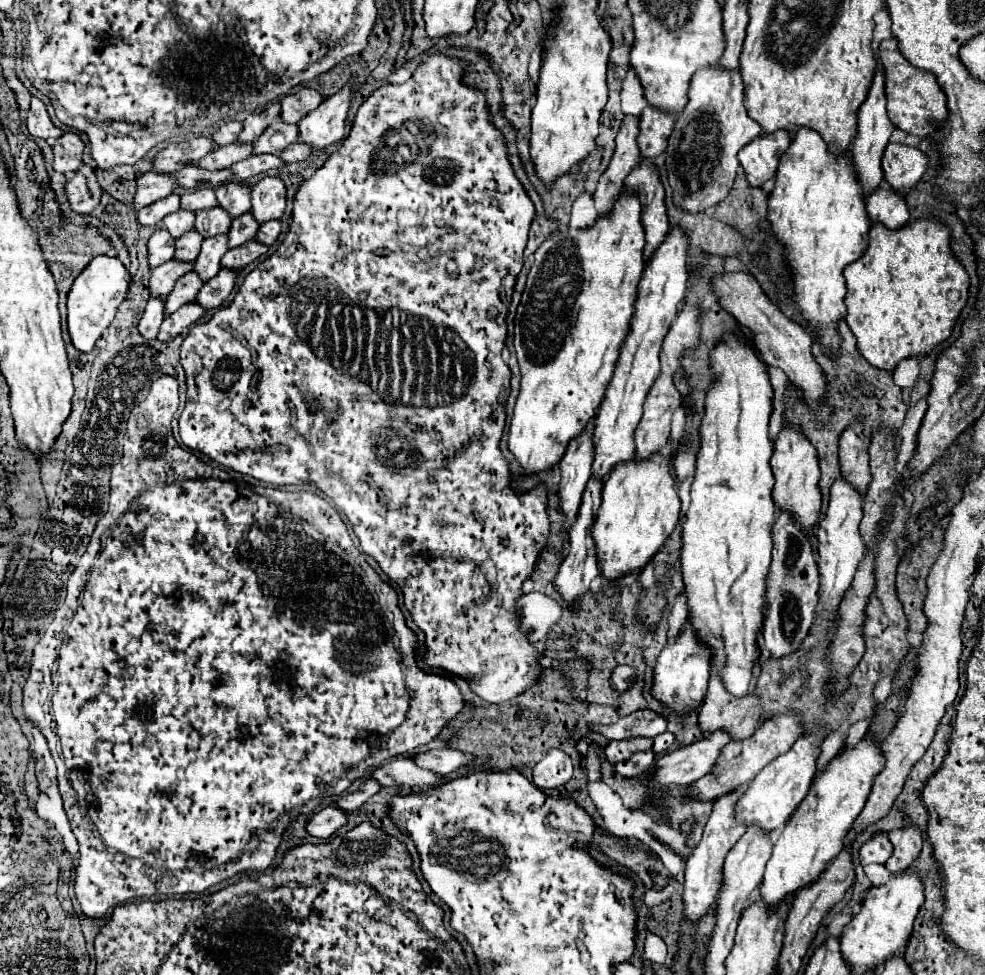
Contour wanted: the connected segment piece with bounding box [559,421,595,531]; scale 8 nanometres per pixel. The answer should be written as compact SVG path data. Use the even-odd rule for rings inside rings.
M593 421L569 443L559 467L561 467L561 483L559 483L559 497L563 513L567 515L563 529L569 531L569 527L575 521L575 513L581 505L583 489L591 477L591 465L595 457L595 445L593 445Z

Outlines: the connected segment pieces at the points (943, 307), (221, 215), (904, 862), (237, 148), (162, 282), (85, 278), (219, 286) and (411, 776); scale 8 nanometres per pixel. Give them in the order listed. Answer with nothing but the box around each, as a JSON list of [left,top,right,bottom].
[[845,187,969,369],[195,207,231,237],[885,825,921,873],[199,143,253,169],[149,259,193,297],[67,255,131,351],[195,269,237,309],[371,757,441,789]]

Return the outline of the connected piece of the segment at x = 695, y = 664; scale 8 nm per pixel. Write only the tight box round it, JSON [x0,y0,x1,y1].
[653,619,711,713]

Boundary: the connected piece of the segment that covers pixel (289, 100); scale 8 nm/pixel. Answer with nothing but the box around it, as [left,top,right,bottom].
[281,87,323,123]

